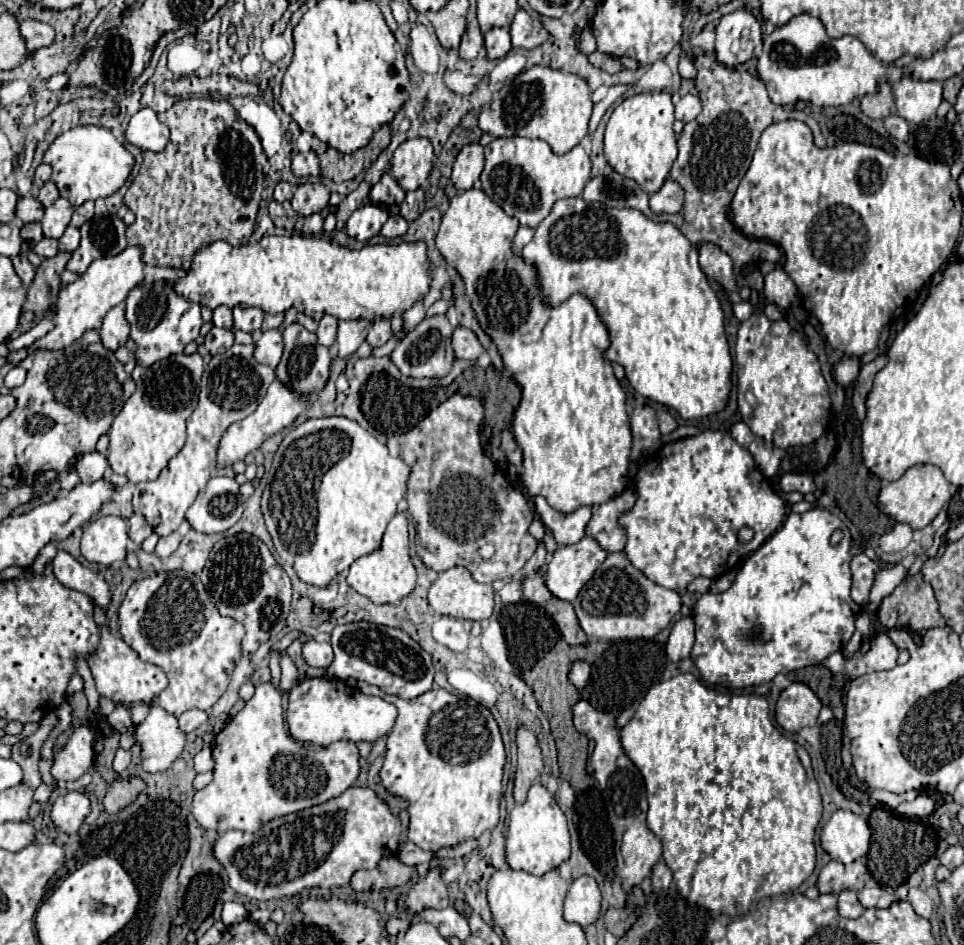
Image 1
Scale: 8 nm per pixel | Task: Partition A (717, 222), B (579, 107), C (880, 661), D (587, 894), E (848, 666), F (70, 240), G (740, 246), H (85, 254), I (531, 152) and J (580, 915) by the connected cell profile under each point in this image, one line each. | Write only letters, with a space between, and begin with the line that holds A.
A G
B
C E
D J
F
H
I

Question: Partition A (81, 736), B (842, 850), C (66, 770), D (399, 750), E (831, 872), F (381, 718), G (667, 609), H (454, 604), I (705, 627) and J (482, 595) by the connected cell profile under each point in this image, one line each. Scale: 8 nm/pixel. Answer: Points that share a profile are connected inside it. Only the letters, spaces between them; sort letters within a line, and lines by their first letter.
A C
B
D
E
F
G
H J
I

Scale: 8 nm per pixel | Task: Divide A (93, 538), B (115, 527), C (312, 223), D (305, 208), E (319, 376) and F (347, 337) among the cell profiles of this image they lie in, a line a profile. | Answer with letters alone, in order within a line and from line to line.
A B
C
D
E
F

